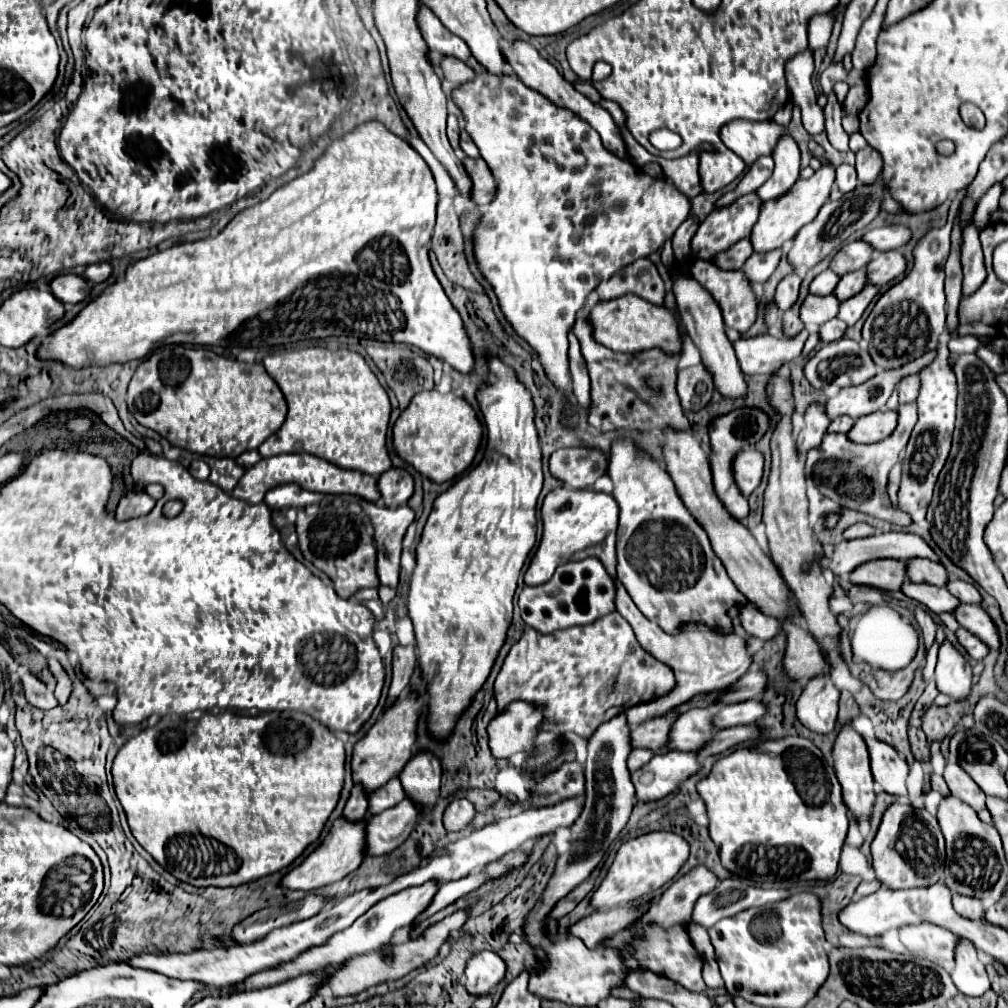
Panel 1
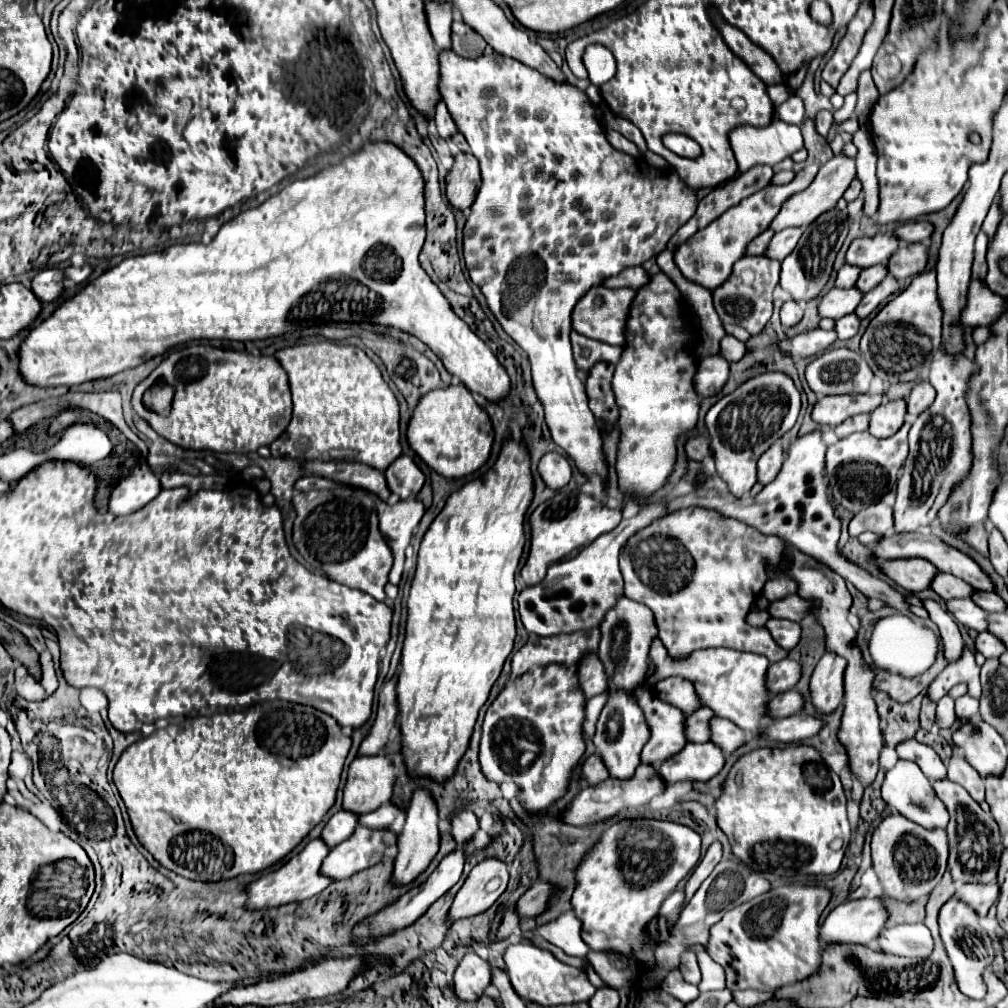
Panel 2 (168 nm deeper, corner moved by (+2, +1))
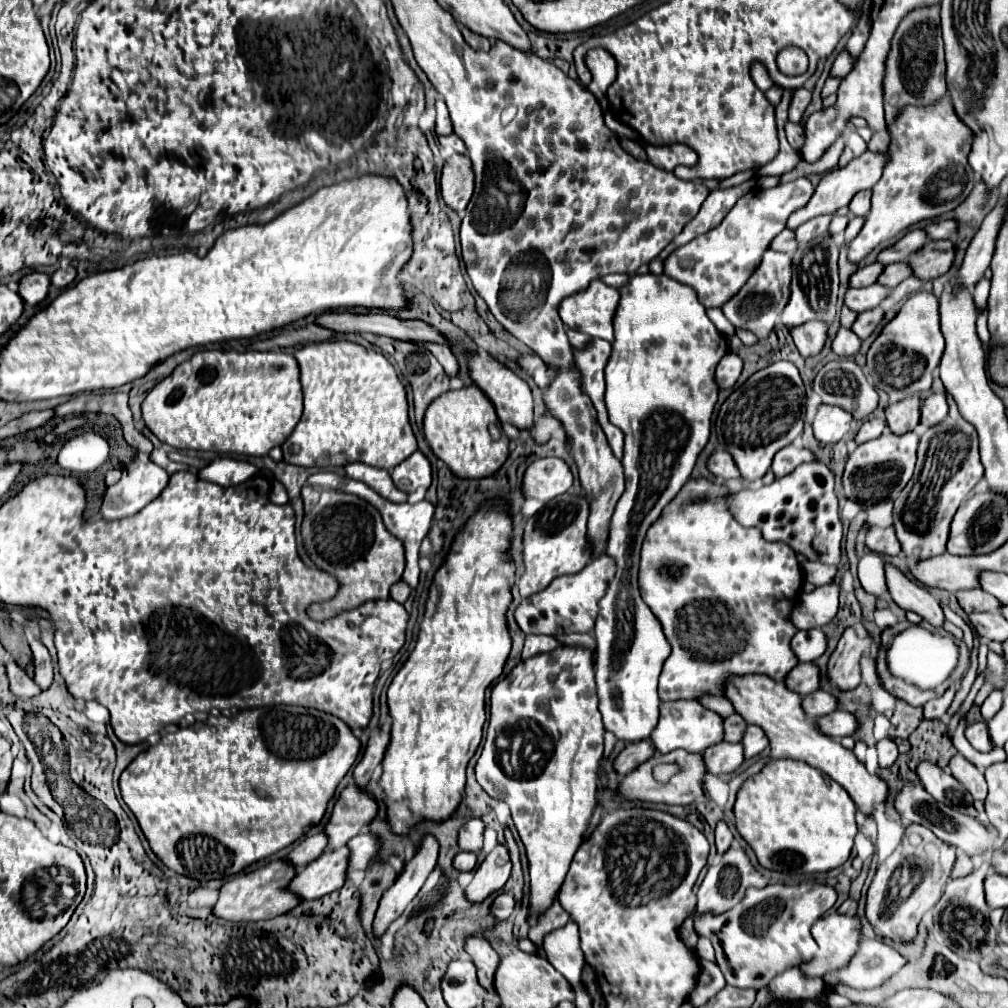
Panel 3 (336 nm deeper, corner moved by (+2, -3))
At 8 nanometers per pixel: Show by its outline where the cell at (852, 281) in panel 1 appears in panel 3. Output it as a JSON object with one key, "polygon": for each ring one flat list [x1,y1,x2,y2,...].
{"polygon":[[896,262,896,264,888,264,884,266,882,270,882,276,878,276,878,284,882,284,884,288,894,288,896,284,900,284,904,278,908,278,912,272,910,272,910,266,904,264,904,262]]}

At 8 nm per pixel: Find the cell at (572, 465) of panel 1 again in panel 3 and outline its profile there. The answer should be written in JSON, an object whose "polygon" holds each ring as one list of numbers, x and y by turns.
{"polygon":[[540,458,526,468,522,488,526,498,552,500,558,494,568,492,572,486,572,472,560,458]]}

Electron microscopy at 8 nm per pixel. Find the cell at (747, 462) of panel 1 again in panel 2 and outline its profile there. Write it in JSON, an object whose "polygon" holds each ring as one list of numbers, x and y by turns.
{"polygon":[[778,440,758,460,758,480,762,484,770,484,776,478,776,474,780,472,782,462,784,462,784,454,782,454,782,444]]}

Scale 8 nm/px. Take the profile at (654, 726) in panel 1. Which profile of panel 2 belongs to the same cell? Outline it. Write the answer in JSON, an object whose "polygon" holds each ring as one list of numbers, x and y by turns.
{"polygon":[[700,708,698,712,688,716,688,726,686,726,686,736,690,742,708,742,712,732,710,732,710,720,716,714,710,708]]}

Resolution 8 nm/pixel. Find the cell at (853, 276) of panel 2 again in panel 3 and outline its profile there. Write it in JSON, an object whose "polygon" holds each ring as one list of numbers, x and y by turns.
{"polygon":[[868,264,868,266,862,266,858,268,852,276,850,276,850,286,852,288,862,288,862,286,870,286,876,282,878,274,882,272,882,264]]}

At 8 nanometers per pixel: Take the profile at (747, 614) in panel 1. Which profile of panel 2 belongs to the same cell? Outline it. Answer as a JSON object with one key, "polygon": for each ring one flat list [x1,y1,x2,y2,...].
{"polygon":[[770,618,768,624,770,628,770,634,774,636,774,640,778,640,778,644,786,650,792,650,798,646,800,642,800,634,802,634,802,628,798,622,790,622,790,620,776,620,776,618]]}

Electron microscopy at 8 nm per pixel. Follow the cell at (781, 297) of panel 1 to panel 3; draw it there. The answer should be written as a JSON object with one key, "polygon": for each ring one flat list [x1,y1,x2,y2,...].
{"polygon":[[812,320,812,322,790,328,790,334,804,358,816,356,824,348,824,342,826,342,826,322]]}

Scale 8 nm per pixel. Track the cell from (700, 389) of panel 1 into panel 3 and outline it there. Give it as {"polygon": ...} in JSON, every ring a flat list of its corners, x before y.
{"polygon":[[728,352,726,356,722,356,722,360,716,368,718,388,732,388,738,380,740,372,742,372,742,360,734,352]]}

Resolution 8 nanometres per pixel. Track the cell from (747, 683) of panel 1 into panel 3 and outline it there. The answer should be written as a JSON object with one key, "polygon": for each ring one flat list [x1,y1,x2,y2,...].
{"polygon":[[798,662,792,670,790,676,784,680,784,684,788,688,792,688,792,692,798,692,800,696,808,696,810,692,818,690,820,684,820,676,818,676,818,666,812,662]]}

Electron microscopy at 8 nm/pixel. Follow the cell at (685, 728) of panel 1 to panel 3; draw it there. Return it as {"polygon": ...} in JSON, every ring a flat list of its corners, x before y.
{"polygon":[[748,726,744,736,742,736,742,746,744,746,744,756,752,758,768,746,768,740,766,740,764,732,758,726]]}

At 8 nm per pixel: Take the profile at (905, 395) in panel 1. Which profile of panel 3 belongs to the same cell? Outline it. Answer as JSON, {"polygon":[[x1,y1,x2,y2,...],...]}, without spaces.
{"polygon":[[930,394,928,398,922,400,922,408,920,408,920,422,930,428,938,422,942,422,948,414,948,404,946,404,946,396,944,394]]}

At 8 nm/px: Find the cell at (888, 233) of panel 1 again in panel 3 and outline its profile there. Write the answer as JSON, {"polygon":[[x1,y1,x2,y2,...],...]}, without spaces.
{"polygon":[[940,220,940,222,934,222,934,224,928,224,924,228,926,236,930,240,946,240,946,238,954,238,956,234,956,222,954,220]]}

